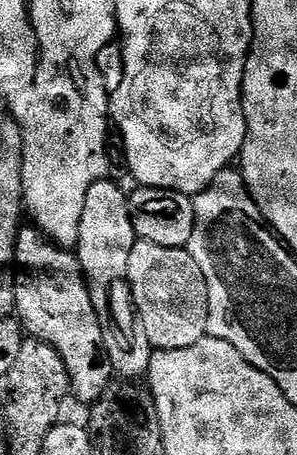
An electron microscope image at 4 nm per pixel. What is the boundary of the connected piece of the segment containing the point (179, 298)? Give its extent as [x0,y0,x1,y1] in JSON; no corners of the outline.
[127,240,209,351]

